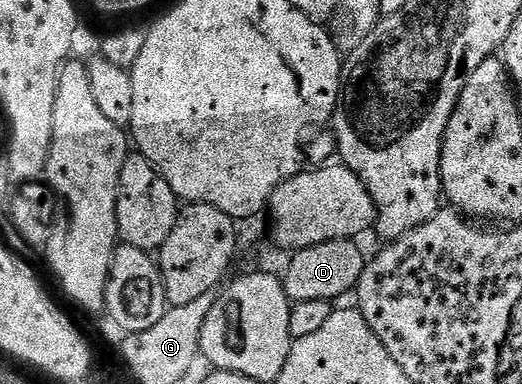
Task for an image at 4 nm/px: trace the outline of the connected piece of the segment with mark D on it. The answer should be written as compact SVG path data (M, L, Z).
M334 240L317 246L300 248L294 253L295 256L287 264L287 273L282 273L281 279L283 289L292 302L317 302L318 300L338 301L338 296L354 293L355 287L359 285L359 279L365 267L365 255L358 248L355 240Z

